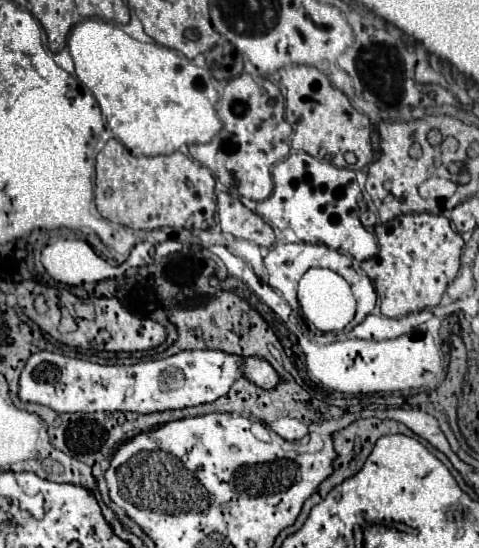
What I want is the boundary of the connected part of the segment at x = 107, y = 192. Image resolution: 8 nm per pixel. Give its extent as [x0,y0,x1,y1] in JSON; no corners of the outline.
[96,140,214,230]

